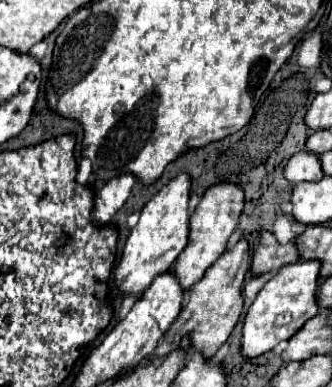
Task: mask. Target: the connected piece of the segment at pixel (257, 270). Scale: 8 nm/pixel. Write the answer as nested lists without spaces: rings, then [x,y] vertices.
[[[259,229],[257,245],[251,251],[251,275],[261,277],[273,269],[281,269],[283,265],[295,263],[297,259],[299,255],[295,253],[293,243],[281,247],[271,231]]]

